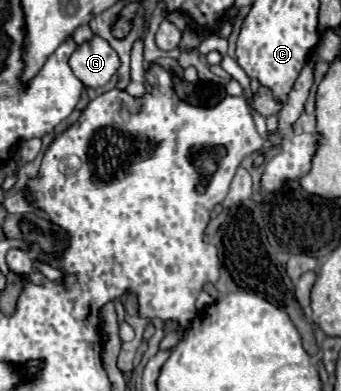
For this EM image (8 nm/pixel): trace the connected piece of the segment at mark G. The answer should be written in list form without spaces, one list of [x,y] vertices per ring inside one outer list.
[[[94,37],[72,53],[70,67],[86,87],[98,89],[118,73],[120,59],[104,39]]]

